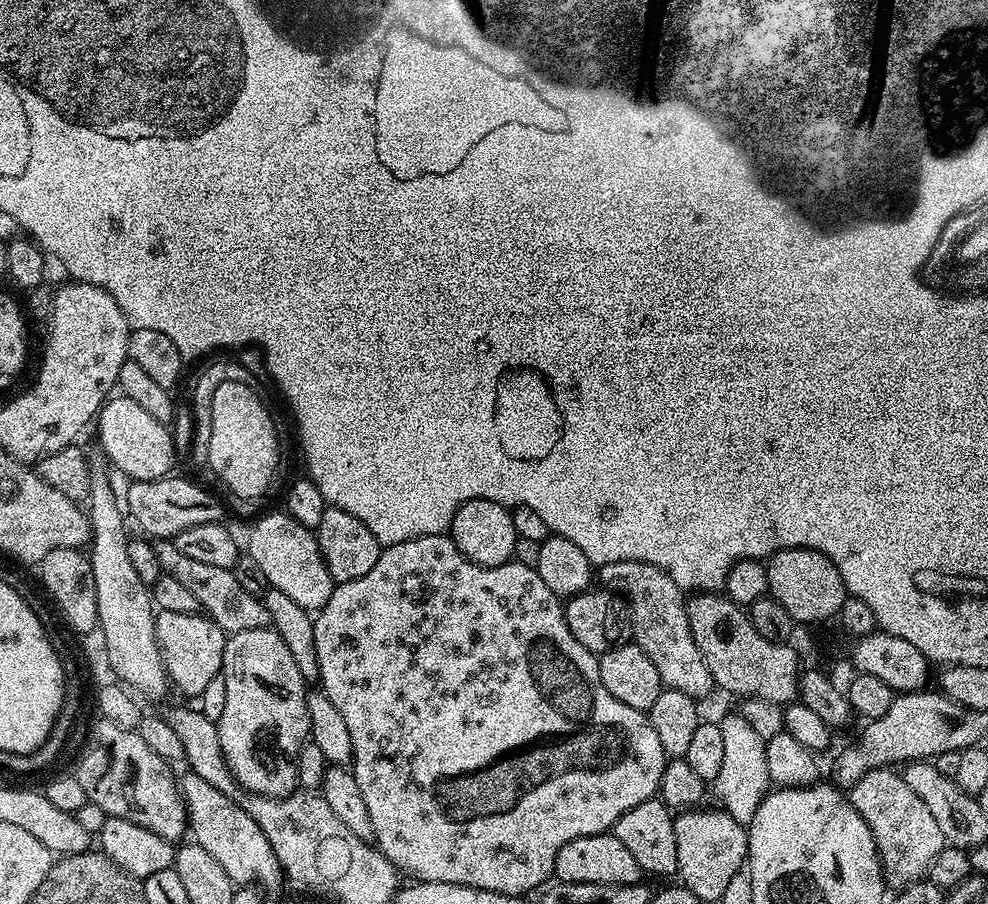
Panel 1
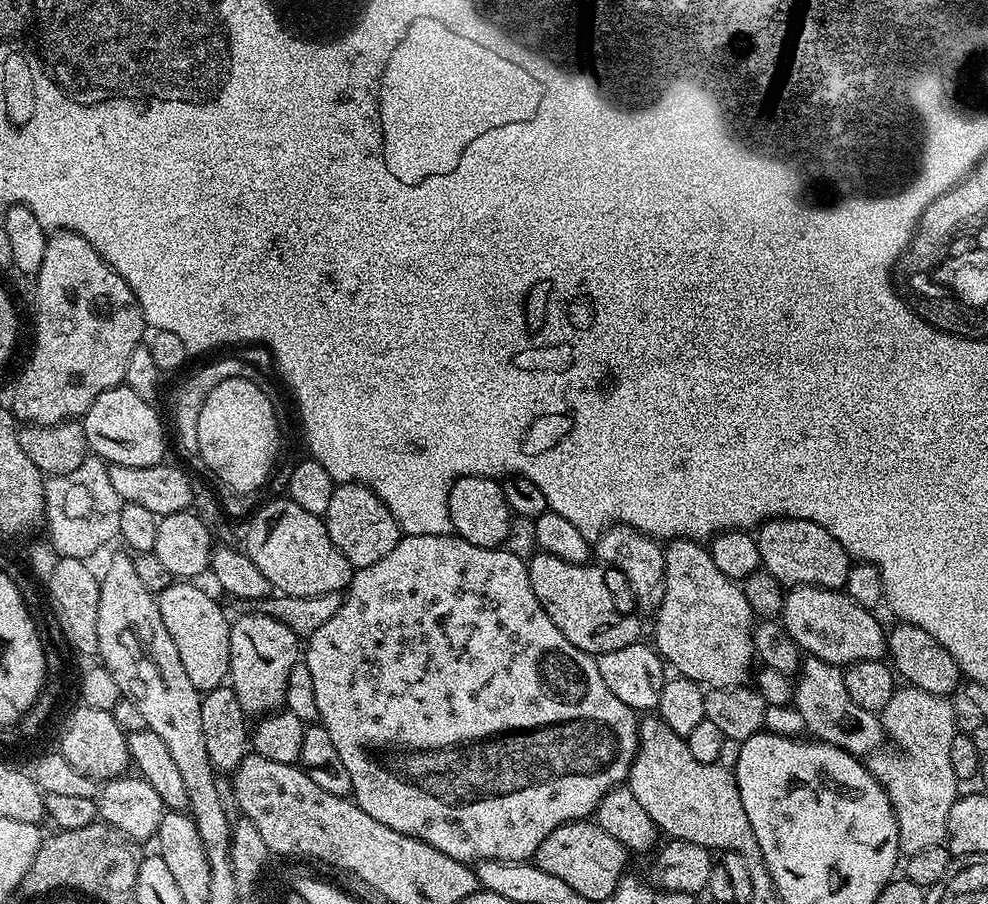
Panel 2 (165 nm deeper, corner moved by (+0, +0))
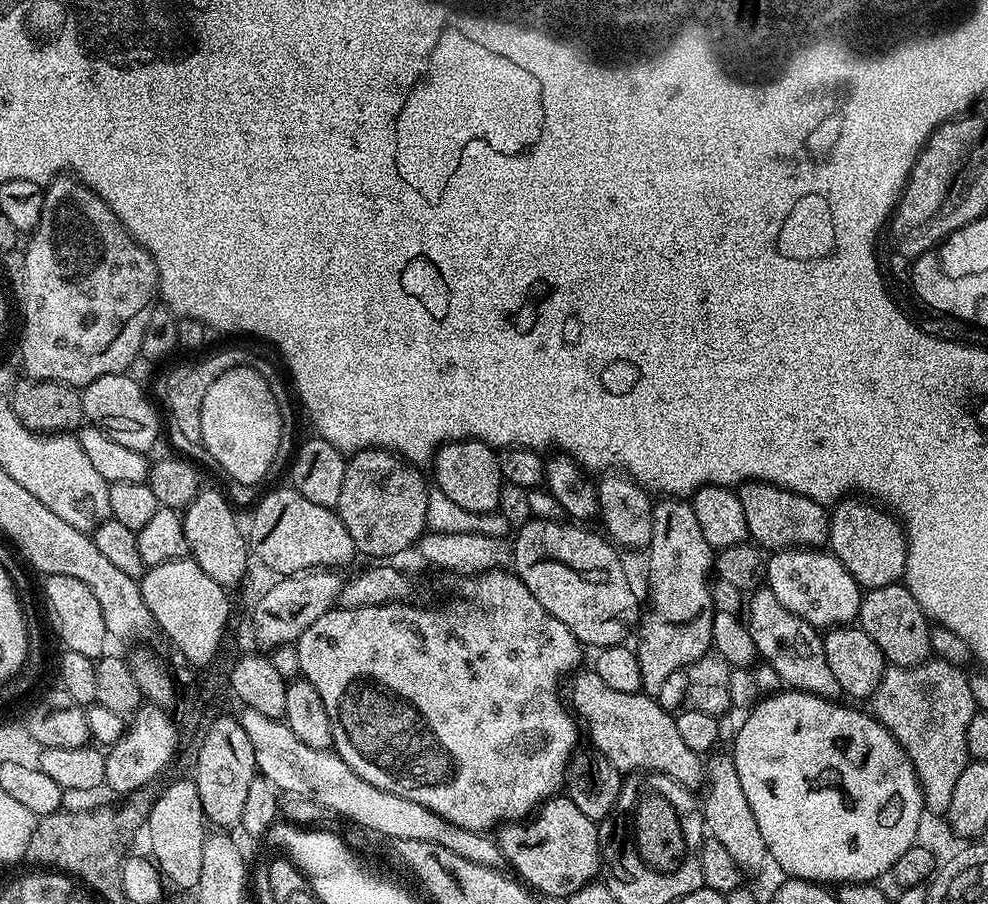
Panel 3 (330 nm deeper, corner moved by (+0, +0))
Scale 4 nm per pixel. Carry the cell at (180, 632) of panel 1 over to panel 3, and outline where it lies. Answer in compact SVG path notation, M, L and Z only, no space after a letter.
M181 558L162 562L158 566L147 569L144 575L139 577L140 593L146 602L146 610L150 610L152 623L157 629L168 635L168 640L189 660L192 664L205 666L214 658L215 652L219 649L219 642L225 631L230 628L228 622L228 596L229 593L198 562L191 558Z

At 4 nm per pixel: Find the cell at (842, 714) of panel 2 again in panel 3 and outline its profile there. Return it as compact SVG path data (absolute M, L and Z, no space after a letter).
M761 586L746 600L746 623L750 638L754 638L757 657L774 666L781 685L798 692L809 692L827 700L839 701L842 693L830 665L826 663L823 635L810 622L790 614L767 586Z

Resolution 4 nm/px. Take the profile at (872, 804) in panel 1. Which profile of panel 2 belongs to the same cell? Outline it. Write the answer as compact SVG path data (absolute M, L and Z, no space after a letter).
M900 686L890 698L890 702L886 702L884 711L879 713L887 739L896 743L897 752L877 751L867 757L866 766L890 798L898 822L900 850L904 854L926 850L941 843L948 834L946 822L950 818L950 806L954 806L954 802L958 799L958 791L956 792L958 781L950 766L950 742L954 742L958 731L956 708L952 702L946 696L926 694L926 690L918 690L911 686Z

